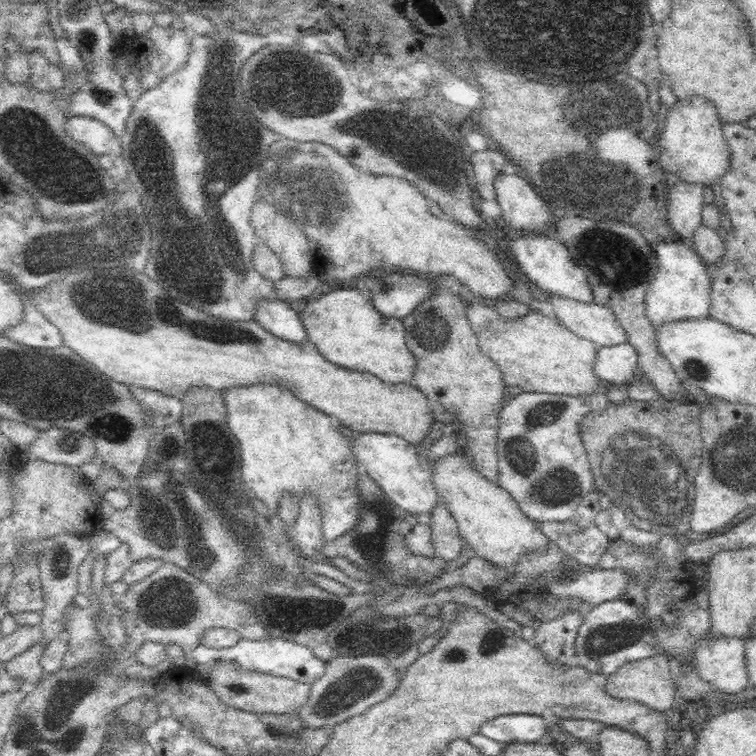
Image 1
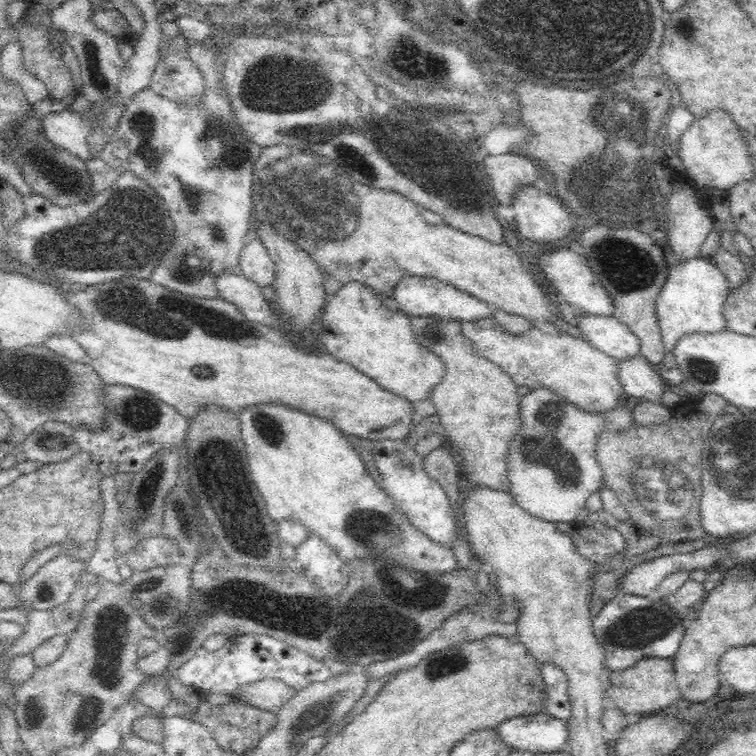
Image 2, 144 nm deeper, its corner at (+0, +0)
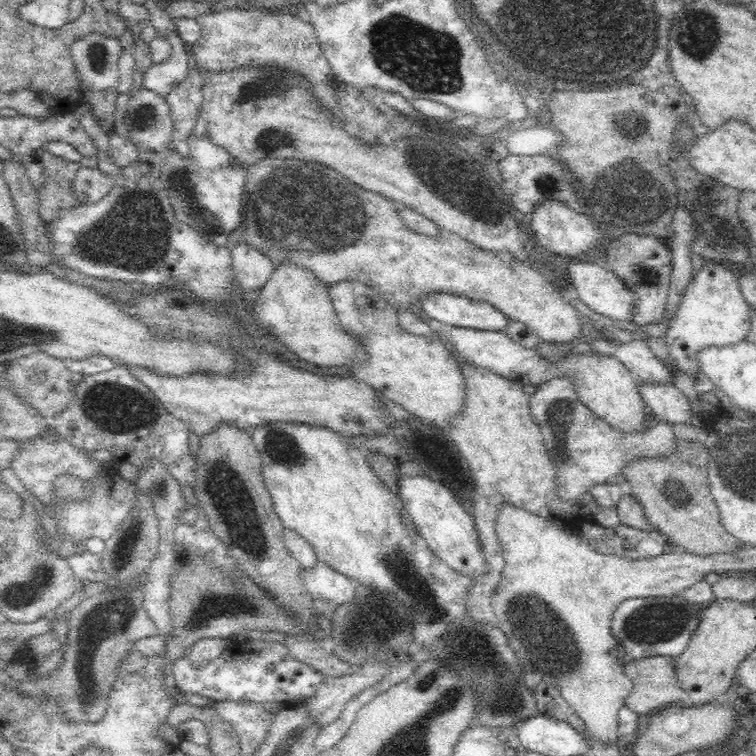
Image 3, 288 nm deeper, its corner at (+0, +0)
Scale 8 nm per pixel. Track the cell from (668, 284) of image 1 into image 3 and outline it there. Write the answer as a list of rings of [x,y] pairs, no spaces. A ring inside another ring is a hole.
[[[706,262],[706,266],[696,272],[694,280],[688,282],[678,310],[674,312],[672,326],[664,336],[666,350],[676,364],[678,374],[698,376],[698,352],[708,346],[732,346],[746,342],[752,332],[752,304],[744,298],[738,284],[738,274],[732,268]]]

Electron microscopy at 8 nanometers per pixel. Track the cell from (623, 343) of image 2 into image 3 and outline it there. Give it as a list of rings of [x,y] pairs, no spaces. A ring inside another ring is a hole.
[[[620,338],[620,342],[614,342],[614,346],[614,358],[624,362],[636,380],[646,380],[650,384],[672,384],[674,370],[662,358],[656,358],[646,342]]]

